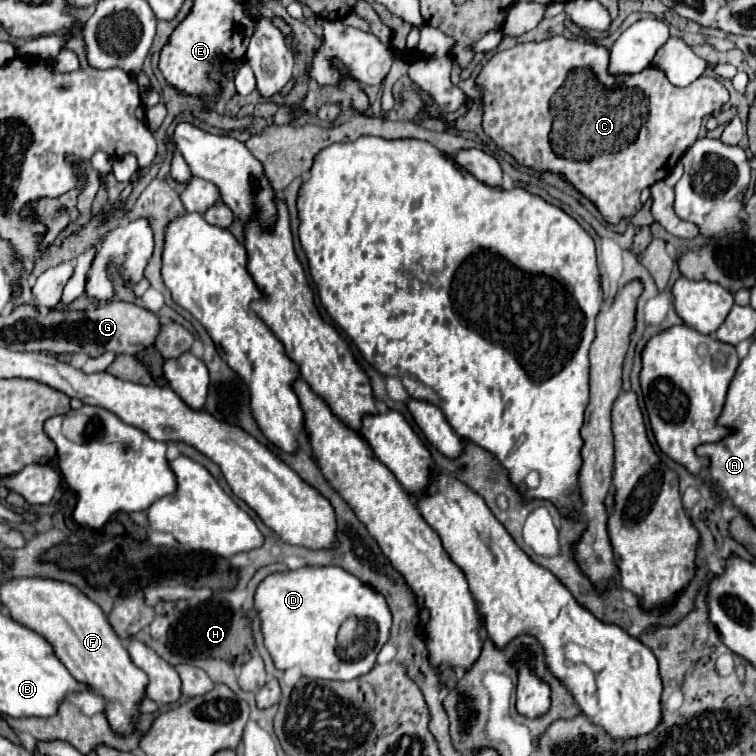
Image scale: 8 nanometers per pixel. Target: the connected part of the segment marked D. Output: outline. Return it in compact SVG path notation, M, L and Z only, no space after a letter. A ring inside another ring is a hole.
M304 566L298 570L272 572L258 584L254 608L258 610L264 646L270 652L274 666L280 670L296 666L306 678L354 680L370 672L376 654L388 642L392 626L392 616L384 596L340 566ZM348 616L358 620L368 618L364 656L354 660L344 656L342 650L338 652L338 630Z

